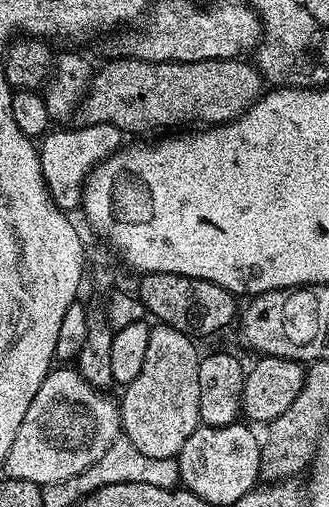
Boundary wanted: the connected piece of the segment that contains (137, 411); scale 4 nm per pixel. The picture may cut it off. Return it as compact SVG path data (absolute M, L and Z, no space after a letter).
M153 324L150 328L150 344L146 347L146 359L142 363L142 371L129 385L123 386L124 398L119 398L120 424L123 436L142 455L150 455L152 459L179 458L182 447L190 435L200 428L200 408L198 407L198 367L202 356L196 350L197 342L189 334L178 331L169 325Z

